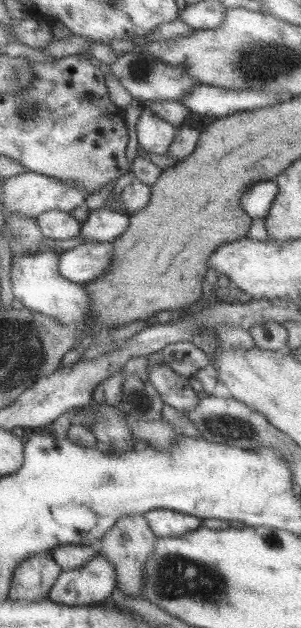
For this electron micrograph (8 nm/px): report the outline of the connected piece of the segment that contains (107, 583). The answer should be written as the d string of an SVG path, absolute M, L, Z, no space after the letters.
M97 553L85 566L61 571L49 590L49 601L69 606L94 605L108 602L117 588L113 565Z

